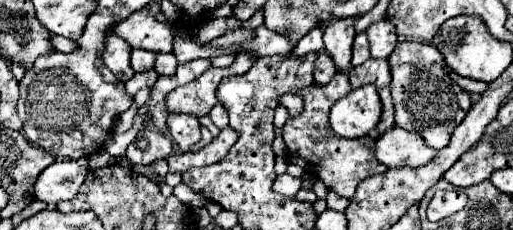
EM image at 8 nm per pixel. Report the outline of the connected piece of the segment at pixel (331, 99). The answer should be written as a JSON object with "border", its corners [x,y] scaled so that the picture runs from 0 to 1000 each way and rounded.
{"border":[[[655,317],[647,352],[632,378],[620,378],[616,361],[608,361],[593,378],[593,396],[573,396],[573,413],[589,422],[593,474],[577,509],[561,509],[558,543],[550,552],[550,596],[561,648],[565,709],[589,726],[600,761],[620,770],[655,848],[686,865],[706,778],[745,752],[752,726],[737,709],[729,683],[729,657],[725,657],[729,596],[713,587],[706,604],[667,604],[647,570],[639,535],[639,483],[663,422],[674,422],[678,404],[682,404],[682,361],[671,317]]]}

